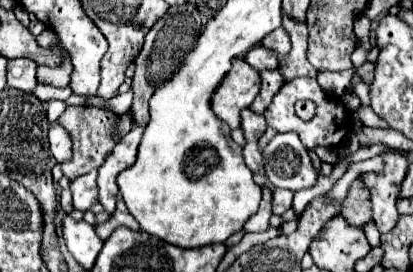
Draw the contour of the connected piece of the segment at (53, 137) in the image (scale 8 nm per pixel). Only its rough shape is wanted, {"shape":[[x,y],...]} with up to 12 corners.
{"shape":[[56,122],[48,132],[60,164],[72,160],[72,136]]}

